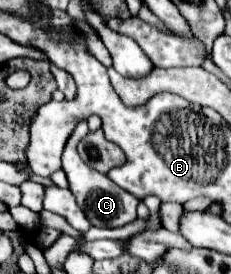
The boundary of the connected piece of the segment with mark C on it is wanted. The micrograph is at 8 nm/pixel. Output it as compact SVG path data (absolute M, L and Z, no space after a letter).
M81 120L73 134L69 136L65 150L63 150L63 172L67 174L67 182L69 182L69 190L73 192L79 208L83 210L83 214L87 216L87 220L91 222L91 226L99 226L99 228L117 228L117 226L125 226L129 222L133 222L137 218L137 204L139 200L131 194L127 194L125 190L121 190L115 182L111 182L105 174L93 170L91 166L87 166L79 154L77 154L77 142L89 132L87 128L87 120Z

